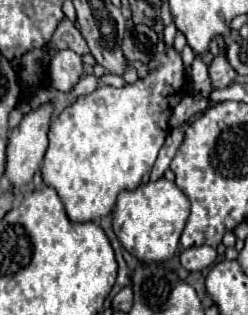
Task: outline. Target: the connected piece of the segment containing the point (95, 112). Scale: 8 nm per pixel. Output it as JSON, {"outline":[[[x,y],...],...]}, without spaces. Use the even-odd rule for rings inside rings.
{"outline":[[[154,20],[158,46],[154,58],[146,64],[150,74],[134,84],[114,88],[100,84],[92,94],[78,98],[50,126],[50,144],[40,168],[44,184],[52,186],[64,202],[72,222],[98,222],[110,214],[120,190],[138,186],[148,178],[166,134],[174,108],[192,92],[186,80],[182,54],[164,42],[164,24]]]}

